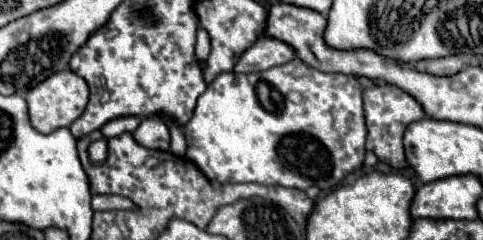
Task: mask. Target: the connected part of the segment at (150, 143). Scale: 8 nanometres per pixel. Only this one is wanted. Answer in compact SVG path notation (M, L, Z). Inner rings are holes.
M147 117L141 121L137 131L133 133L139 145L147 149L159 149L159 151L169 151L169 129L167 125L157 119L157 117Z

